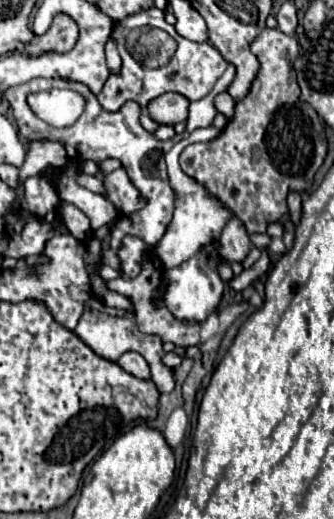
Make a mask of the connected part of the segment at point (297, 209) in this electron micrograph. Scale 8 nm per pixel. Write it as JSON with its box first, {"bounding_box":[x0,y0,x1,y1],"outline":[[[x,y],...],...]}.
{"bounding_box":[287,193,302,225],"outline":[[[291,193],[287,197],[287,203],[289,203],[289,213],[291,213],[291,221],[297,225],[300,222],[302,216],[302,197],[299,193]]]}

